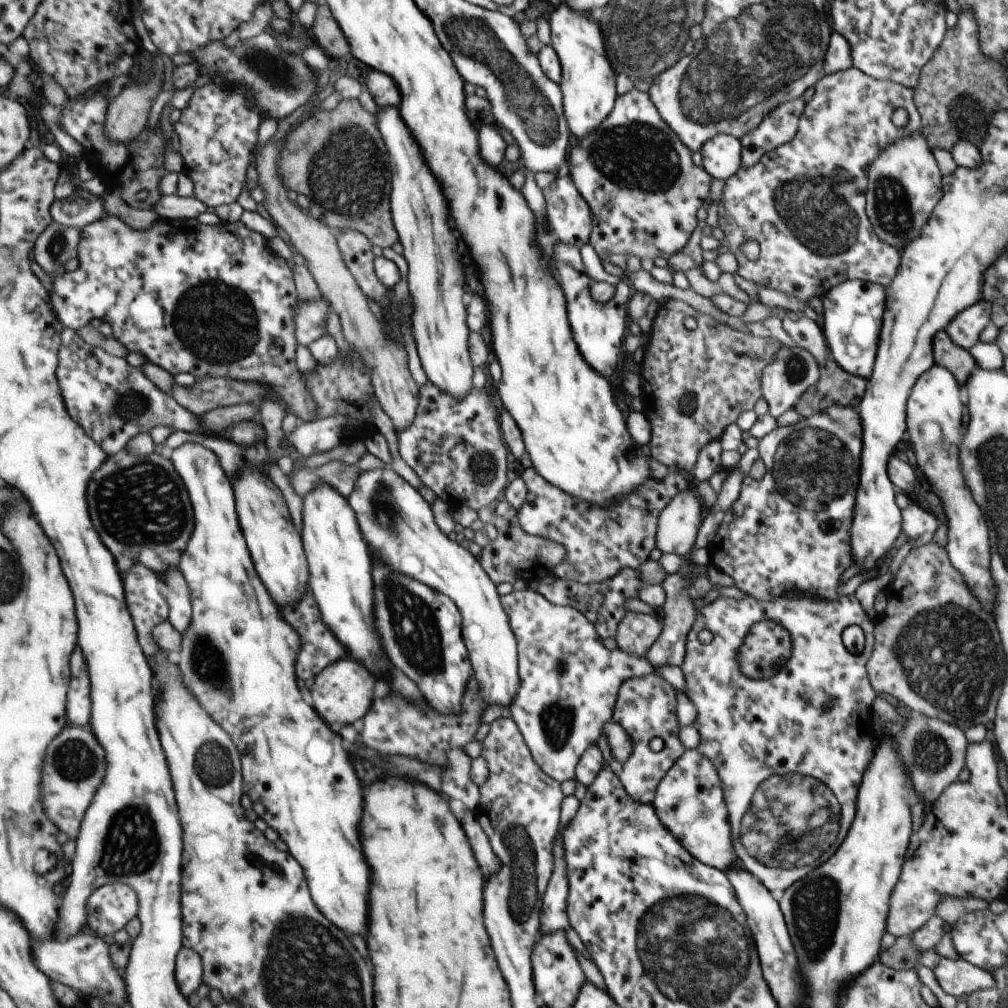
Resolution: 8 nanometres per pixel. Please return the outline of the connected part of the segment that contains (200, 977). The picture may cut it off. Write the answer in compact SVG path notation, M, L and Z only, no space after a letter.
M183 946L177 960L177 978L183 994L191 996L205 980L205 962L199 952Z

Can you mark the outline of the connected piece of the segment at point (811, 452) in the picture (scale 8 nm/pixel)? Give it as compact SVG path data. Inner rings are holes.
M831 406L819 414L813 414L807 420L797 422L795 426L789 428L775 428L773 432L765 434L759 440L759 460L765 462L765 476L755 482L753 478L745 476L743 484L741 484L741 494L739 498L731 504L731 510L725 512L715 540L707 546L709 552L709 564L715 566L717 570L721 570L723 574L727 574L733 582L735 588L739 588L745 596L753 596L757 600L775 600L785 596L787 592L801 592L801 594L809 594L809 596L817 596L817 598L825 598L829 602L837 600L837 584L839 576L849 568L851 564L851 556L849 556L849 526L853 522L853 510L855 510L855 494L857 494L857 470L861 470L861 448L863 448L863 428L861 428L861 420L859 414L851 408L851 406Z

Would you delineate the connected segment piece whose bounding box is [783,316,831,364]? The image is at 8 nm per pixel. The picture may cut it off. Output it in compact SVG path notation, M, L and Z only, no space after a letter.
M799 316L799 320L793 320L793 322L783 320L783 328L785 328L787 334L791 334L793 342L797 344L797 348L803 348L803 350L813 354L817 364L821 364L827 358L831 358L831 356L825 354L827 342L823 338L823 330L817 326L815 320Z

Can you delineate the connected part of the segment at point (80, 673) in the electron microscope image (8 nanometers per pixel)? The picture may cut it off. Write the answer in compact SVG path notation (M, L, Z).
M81 648L75 650L71 658L71 694L69 694L69 720L75 726L87 726L91 720L91 680L87 672L87 662Z

